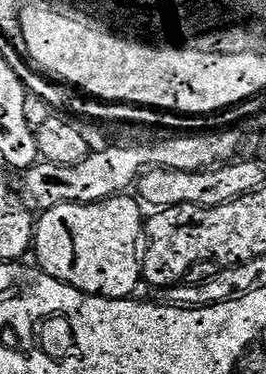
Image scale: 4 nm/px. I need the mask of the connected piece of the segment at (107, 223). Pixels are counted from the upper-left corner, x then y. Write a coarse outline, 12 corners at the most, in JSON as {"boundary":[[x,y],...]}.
{"boundary":[[134,196],[41,211],[32,254],[85,294],[131,297]]}

